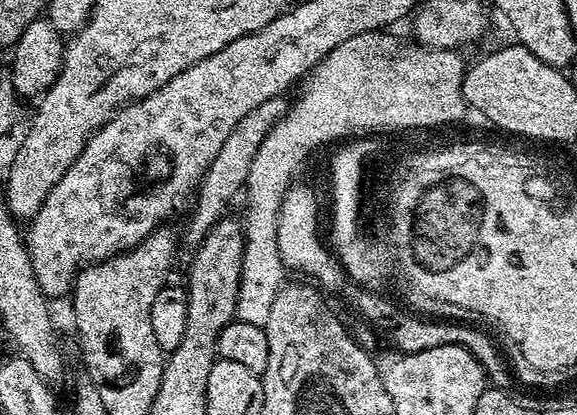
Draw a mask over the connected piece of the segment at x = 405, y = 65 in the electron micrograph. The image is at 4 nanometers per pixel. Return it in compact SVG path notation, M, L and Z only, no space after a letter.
M376 31L373 33L362 33L361 35L353 35L353 39L345 39L345 43L341 43L334 49L333 51L329 51L329 55L323 58L322 61L319 62L318 65L315 66L313 72L310 74L309 80L306 82L308 83L307 86L303 89L303 94L299 97L299 102L292 104L290 108L287 110L287 114L283 116L283 118L278 121L276 125L269 131L269 135L265 135L265 139L261 143L261 147L257 151L257 155L253 159L253 167L249 167L249 175L247 176L247 183L245 186L245 198L247 197L247 214L244 217L241 217L241 224L243 226L243 262L241 263L241 279L239 280L239 294L237 295L237 307L235 308L235 317L238 318L240 321L244 321L245 323L257 323L258 325L263 326L264 323L269 319L269 310L273 308L273 299L277 299L277 291L283 288L285 284L285 278L283 278L283 273L285 274L285 266L283 264L283 260L281 259L281 251L277 247L277 223L279 222L279 208L281 207L281 203L283 202L283 197L287 194L288 189L291 188L293 184L293 178L291 176L295 173L295 168L299 165L299 160L302 159L306 153L311 153L315 149L315 145L327 145L330 141L332 143L339 143L342 142L344 139L354 139L358 138L360 135L367 135L370 134L372 131L379 131L375 129L397 129L400 125L426 125L427 128L431 129L434 125L447 125L450 121L459 121L463 117L463 109L465 110L465 102L463 100L463 74L465 72L465 64L463 65L463 57L462 52L453 50L453 49L433 49L430 47L424 47L418 43L410 43L411 45L402 45L399 41L390 41L387 38L388 34L383 31Z

